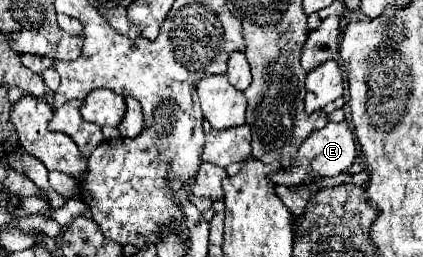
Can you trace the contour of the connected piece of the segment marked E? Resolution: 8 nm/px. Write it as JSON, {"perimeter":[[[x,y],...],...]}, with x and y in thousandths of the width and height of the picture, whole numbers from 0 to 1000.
{"perimeter":[[[778,471],[764,502],[754,510],[740,510],[721,556],[712,564],[697,626],[693,626],[693,650],[683,665],[655,665],[645,673],[645,704],[655,720],[702,720],[712,704],[726,704],[735,689],[768,689],[768,681],[801,681],[811,665],[820,665],[839,619],[844,619],[849,588],[844,588],[844,541],[835,525],[835,510],[820,494],[816,471],[806,479],[787,479]]]}

